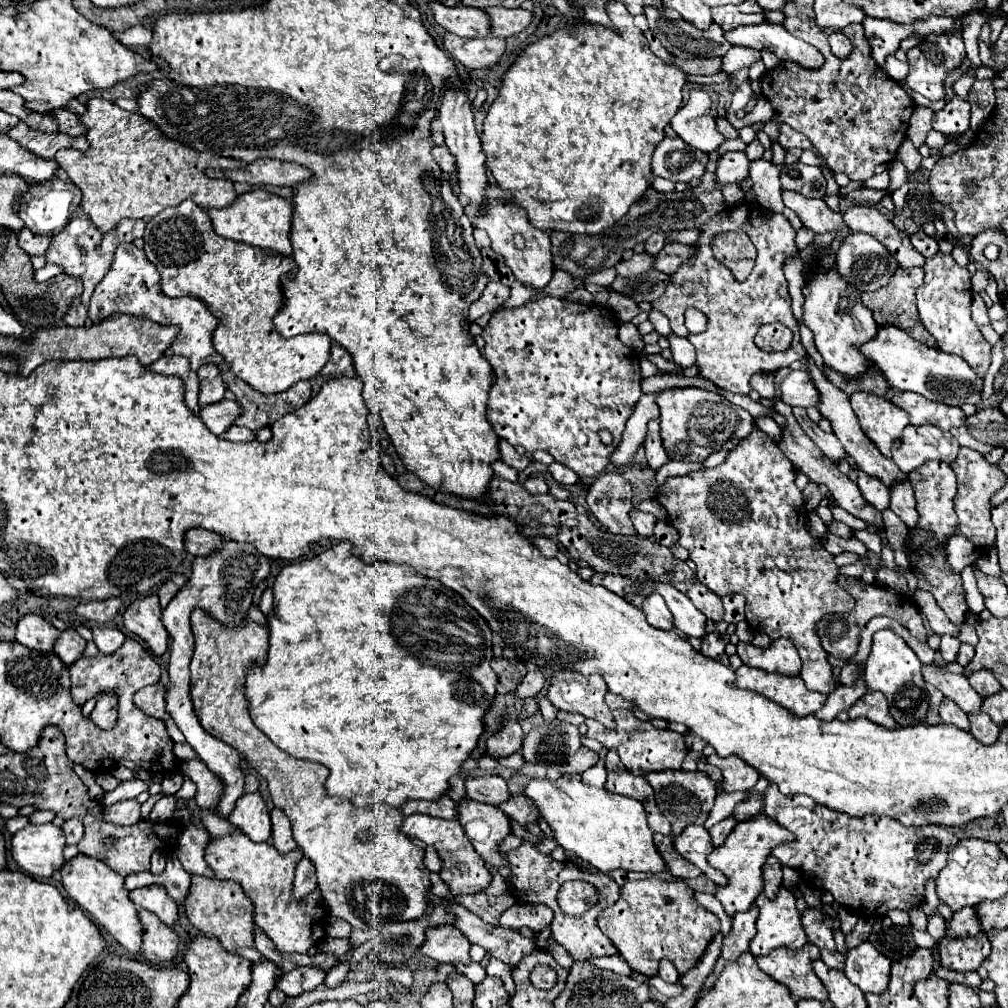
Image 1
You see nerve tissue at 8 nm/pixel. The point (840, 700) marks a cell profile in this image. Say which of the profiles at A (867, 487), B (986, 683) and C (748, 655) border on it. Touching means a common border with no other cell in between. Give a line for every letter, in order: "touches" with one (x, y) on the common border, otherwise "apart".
A: apart
B: apart
C: apart

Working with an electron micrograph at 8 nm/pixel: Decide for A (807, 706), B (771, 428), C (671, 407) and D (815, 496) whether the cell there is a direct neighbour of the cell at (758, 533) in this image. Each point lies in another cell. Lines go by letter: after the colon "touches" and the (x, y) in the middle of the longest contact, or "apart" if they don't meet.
A: touches (809, 689)
B: touches (766, 434)
C: touches (743, 439)
D: touches (803, 501)

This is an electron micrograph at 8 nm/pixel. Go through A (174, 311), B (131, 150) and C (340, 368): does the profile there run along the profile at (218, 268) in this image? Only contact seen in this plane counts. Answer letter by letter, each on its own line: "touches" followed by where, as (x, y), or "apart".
A: touches (186, 296)
B: touches (177, 205)
C: touches (328, 360)

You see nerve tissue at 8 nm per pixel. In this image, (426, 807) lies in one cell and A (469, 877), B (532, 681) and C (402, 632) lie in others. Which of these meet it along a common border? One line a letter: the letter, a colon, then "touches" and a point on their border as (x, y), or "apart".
A: touches (430, 815)
B: apart
C: touches (423, 799)

